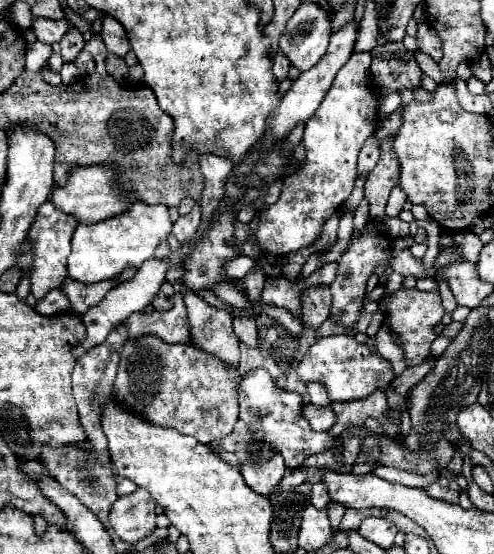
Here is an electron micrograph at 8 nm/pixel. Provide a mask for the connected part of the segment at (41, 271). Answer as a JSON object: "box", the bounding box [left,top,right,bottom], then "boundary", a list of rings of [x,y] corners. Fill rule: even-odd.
{"box":[29,202,79,300],"boundary":[[[45,202],[39,208],[35,222],[31,224],[31,230],[29,230],[29,240],[33,246],[33,262],[35,262],[33,272],[31,272],[31,294],[37,300],[43,298],[49,290],[61,288],[63,280],[69,278],[67,276],[67,256],[71,252],[71,236],[73,236],[77,224],[79,224],[79,220],[75,220],[75,216],[65,214],[63,210],[55,208],[55,204],[51,204],[51,202]]]}

